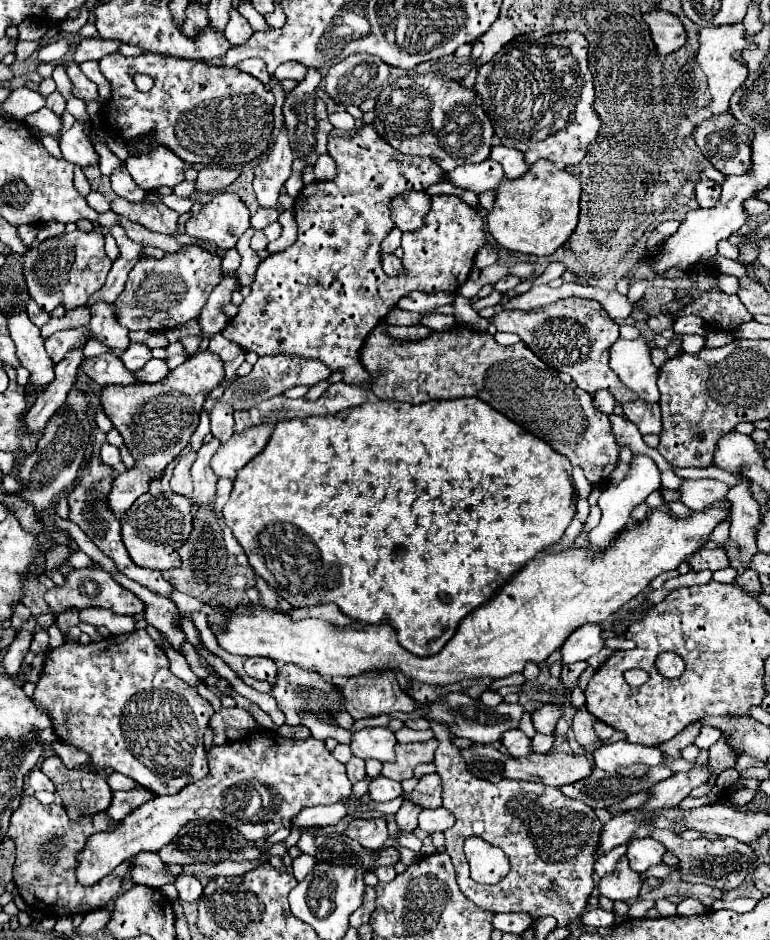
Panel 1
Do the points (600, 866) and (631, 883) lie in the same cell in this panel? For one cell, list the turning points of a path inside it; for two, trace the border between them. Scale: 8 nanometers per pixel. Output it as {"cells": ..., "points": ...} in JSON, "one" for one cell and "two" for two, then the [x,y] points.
{"cells":"two","points":[[602,878],[606,877],[607,875],[610,875],[613,872],[613,869],[615,869],[617,861],[619,861],[619,859],[623,855],[626,855]]}

